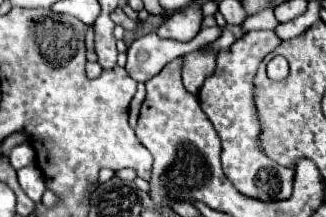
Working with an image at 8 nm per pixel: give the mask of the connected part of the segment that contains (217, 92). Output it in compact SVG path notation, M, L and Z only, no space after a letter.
M249 31L237 39L229 49L223 49L215 57L215 71L205 77L199 89L199 103L221 139L221 163L227 179L245 195L259 201L281 201L293 191L295 169L281 167L269 157L263 157L257 149L259 123L253 115L253 77L259 63L275 51L279 37L273 31Z

